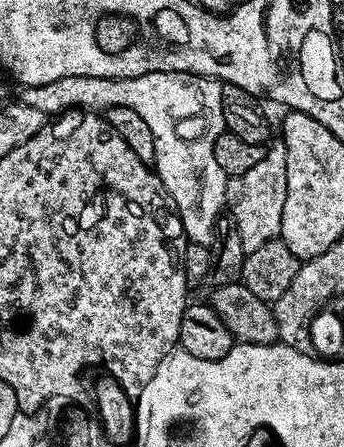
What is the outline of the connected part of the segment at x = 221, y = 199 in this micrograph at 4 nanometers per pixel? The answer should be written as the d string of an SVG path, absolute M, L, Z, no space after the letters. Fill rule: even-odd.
M149 73L128 79L61 77L61 81L49 81L49 85L23 87L21 102L41 109L47 117L58 117L72 109L90 109L95 113L109 107L133 109L153 133L153 170L179 213L183 234L192 243L207 245L215 235L215 222L224 214L227 202L229 177L217 165L217 157L213 157L213 145L225 130L221 113L223 89L220 80L189 73Z

